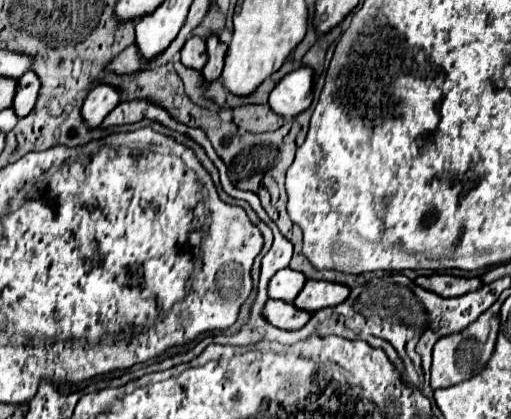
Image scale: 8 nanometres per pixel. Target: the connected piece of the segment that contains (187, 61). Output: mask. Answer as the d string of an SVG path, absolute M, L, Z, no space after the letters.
M190 37L182 47L182 63L190 69L200 71L206 65L206 41L202 37Z

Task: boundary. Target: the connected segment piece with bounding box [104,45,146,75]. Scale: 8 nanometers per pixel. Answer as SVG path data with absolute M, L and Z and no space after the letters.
M130 45L128 49L124 49L118 57L114 57L110 63L108 63L108 69L104 69L106 73L116 73L116 75L126 75L126 73L132 73L132 71L138 71L142 69L146 63L144 59L140 57L140 53L136 51L136 45Z

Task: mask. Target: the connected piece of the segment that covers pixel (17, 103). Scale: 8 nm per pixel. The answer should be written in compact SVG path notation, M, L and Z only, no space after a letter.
M28 71L18 79L16 85L16 95L12 99L12 109L16 111L16 117L22 119L22 115L28 115L38 99L38 91L40 91L40 81L38 77Z

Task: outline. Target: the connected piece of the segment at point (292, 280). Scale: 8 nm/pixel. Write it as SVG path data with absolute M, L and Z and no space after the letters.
M280 269L268 283L268 299L280 299L286 303L292 303L292 299L296 299L298 291L304 287L306 277L298 271L290 271Z

